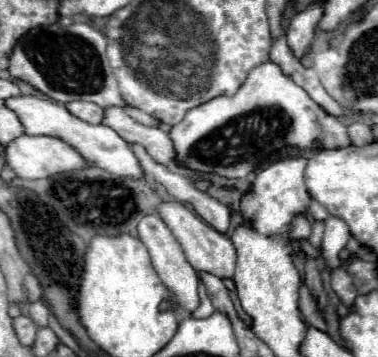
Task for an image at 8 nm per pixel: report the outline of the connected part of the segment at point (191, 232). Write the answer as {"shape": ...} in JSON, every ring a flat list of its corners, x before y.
{"shape":[[159,202,157,212,161,214,163,222,173,232,173,236,177,238,177,242,179,242,185,258,189,260,189,264,197,272,215,274,221,280,233,278,233,270,235,270,235,246,233,246,233,242,231,242,229,236,219,234,213,226,207,226,207,222,203,222,203,218,199,218,183,202]]}

